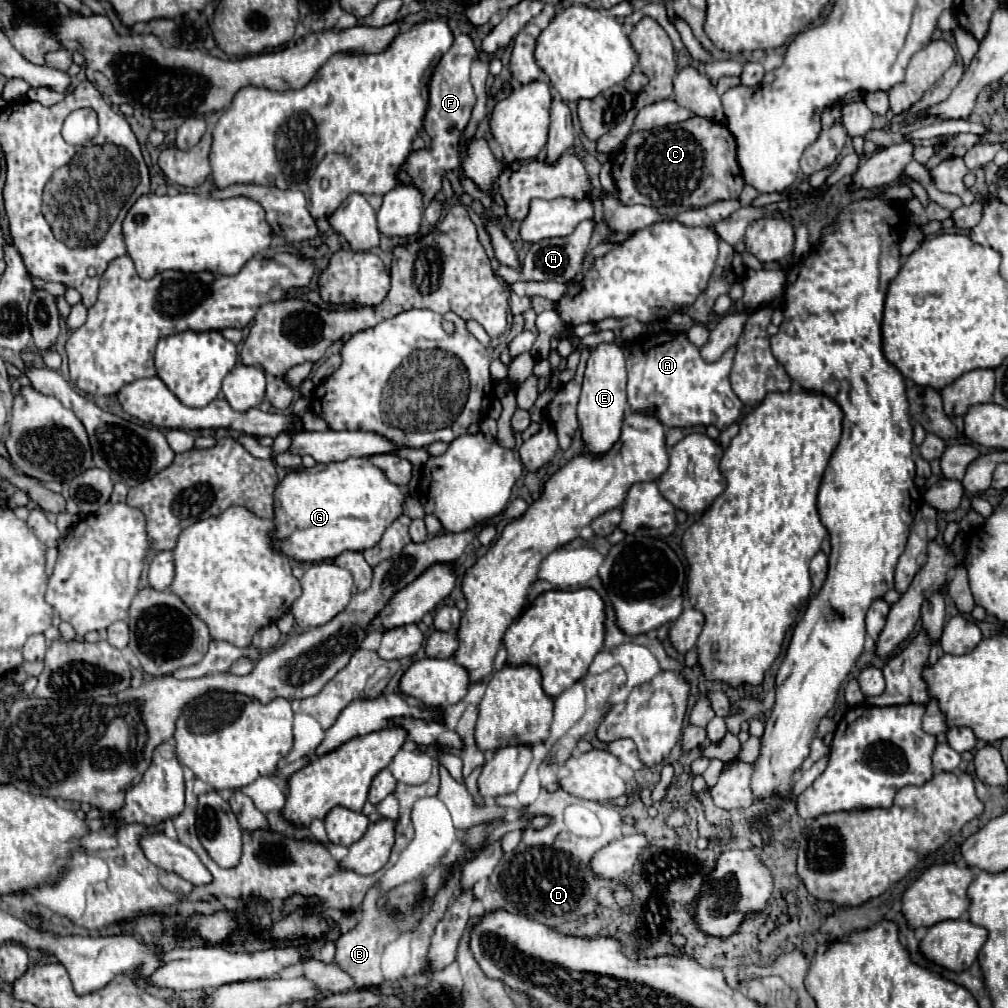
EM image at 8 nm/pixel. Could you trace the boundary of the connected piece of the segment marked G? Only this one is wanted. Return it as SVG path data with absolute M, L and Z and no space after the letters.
M349 457L341 463L317 463L315 467L311 469L297 469L297 471L291 471L281 483L279 487L275 489L275 525L279 527L279 531L275 531L275 539L281 541L281 551L287 551L289 557L297 559L297 561L309 561L309 563L317 563L317 561L323 561L323 559L333 559L335 555L343 553L343 551L365 551L365 549L371 549L379 543L381 535L385 533L385 529L397 519L403 515L403 503L405 503L405 493L401 491L401 487L397 487L395 483L391 483L383 471L379 471L379 467L375 467L369 459L363 459L363 457Z

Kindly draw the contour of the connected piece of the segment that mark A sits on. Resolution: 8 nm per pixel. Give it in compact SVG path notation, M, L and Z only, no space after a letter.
M647 333L641 339L623 343L629 391L627 403L633 413L645 413L659 419L665 427L693 427L693 425L715 425L727 429L741 415L741 399L729 385L729 369L733 365L735 347L727 349L721 359L707 363L701 357L687 333Z

